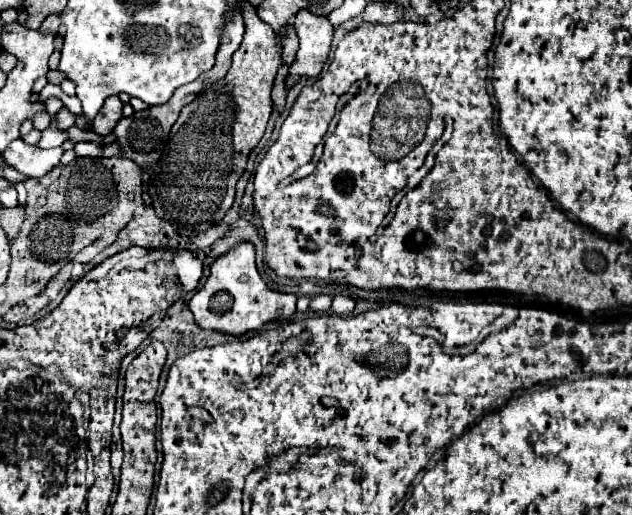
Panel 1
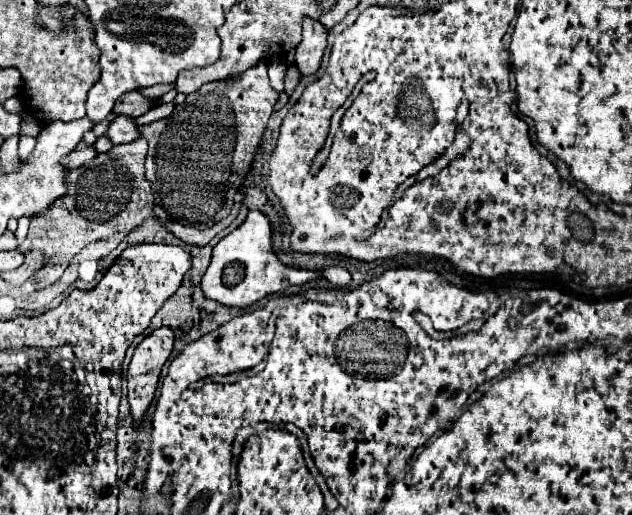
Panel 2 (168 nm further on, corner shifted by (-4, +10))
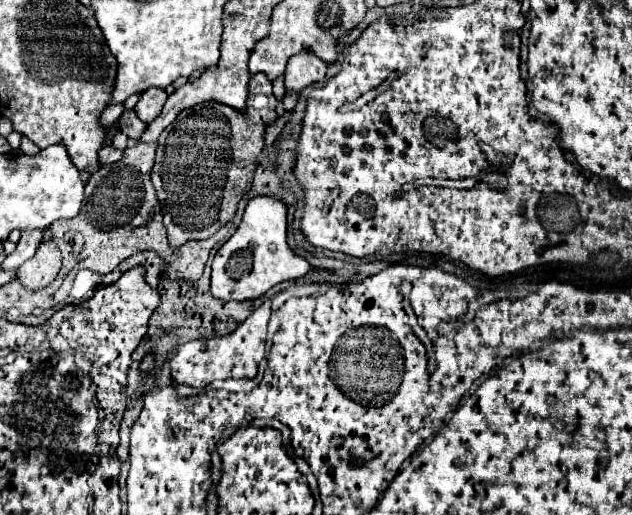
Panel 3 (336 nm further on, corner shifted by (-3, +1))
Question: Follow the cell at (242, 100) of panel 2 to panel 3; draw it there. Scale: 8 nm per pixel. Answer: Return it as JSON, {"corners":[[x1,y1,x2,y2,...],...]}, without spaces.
{"corners":[[255,74,249,82,247,110,237,112,219,102,199,104,185,110,159,136,157,160,153,166,153,186,161,202,163,224,171,250,179,250,189,240,213,236,237,212,239,200,251,190,255,168,265,148,265,130,277,120,277,98,265,74]]}

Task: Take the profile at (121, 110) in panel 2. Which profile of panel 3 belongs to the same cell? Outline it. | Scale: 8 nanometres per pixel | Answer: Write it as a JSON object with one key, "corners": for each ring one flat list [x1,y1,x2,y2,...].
{"corners":[[149,88,141,94,141,100,137,102,135,112,143,122,149,124,161,114,165,100,167,100,167,92,163,88]]}

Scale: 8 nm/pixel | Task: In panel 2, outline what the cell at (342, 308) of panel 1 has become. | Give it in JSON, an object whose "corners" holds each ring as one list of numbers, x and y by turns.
{"corners":[[250,211,246,221,234,229,230,235,220,239,220,243,214,247,210,267,206,275,202,277,202,291,206,299,218,301,220,305,226,307,252,307,260,299,276,293,276,291,286,291,300,287,314,277,324,275,334,287,348,287,352,283,352,277,346,269,342,267,326,267,324,271,308,271,308,269,296,269,296,267,286,267,282,265,276,255,272,253,272,241,270,241,270,223,266,215,260,211]]}

